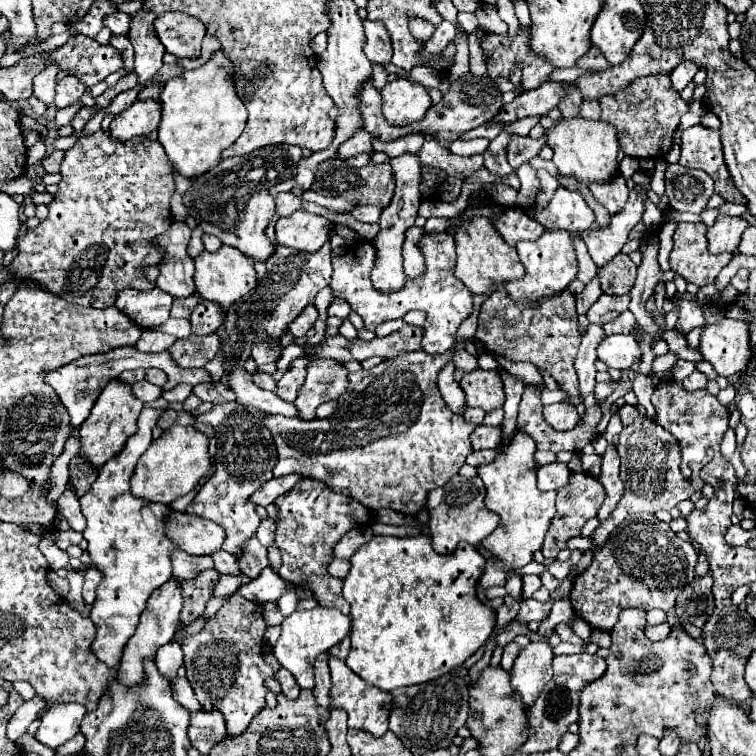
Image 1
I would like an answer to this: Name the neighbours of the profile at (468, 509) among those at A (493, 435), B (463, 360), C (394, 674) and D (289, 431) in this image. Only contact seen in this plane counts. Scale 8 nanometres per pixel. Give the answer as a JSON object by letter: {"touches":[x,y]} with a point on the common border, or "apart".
{"A":"apart","B":"apart","C":{"touches":[451,552]},"D":{"touches":[439,486]}}

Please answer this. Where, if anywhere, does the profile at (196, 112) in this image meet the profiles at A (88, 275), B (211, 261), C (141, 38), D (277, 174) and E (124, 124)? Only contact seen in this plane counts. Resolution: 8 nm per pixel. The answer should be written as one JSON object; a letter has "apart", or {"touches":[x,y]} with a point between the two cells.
{"A":{"touches":[166,154]},"B":"apart","C":{"touches":[160,92]},"D":{"touches":[211,168]},"E":{"touches":[160,115]}}

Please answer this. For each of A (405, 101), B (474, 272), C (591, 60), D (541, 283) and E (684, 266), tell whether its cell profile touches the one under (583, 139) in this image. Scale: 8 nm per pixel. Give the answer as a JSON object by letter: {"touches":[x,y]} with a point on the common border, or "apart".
{"A":"apart","B":"apart","C":"apart","D":"apart","E":"apart"}

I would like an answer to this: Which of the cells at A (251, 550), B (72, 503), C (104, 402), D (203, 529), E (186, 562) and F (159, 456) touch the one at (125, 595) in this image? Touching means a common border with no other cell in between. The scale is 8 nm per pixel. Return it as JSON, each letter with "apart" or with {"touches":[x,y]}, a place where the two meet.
{"A":"apart","B":{"touches":[83,515]},"C":{"touches":[125,441]},"D":{"touches":[166,534]},"E":{"touches":[171,561]},"F":{"touches":[131,477]}}

